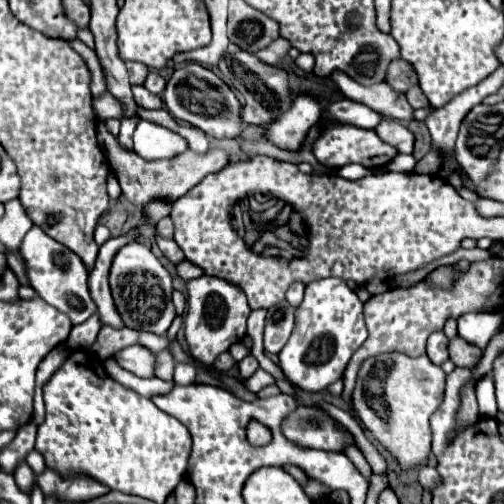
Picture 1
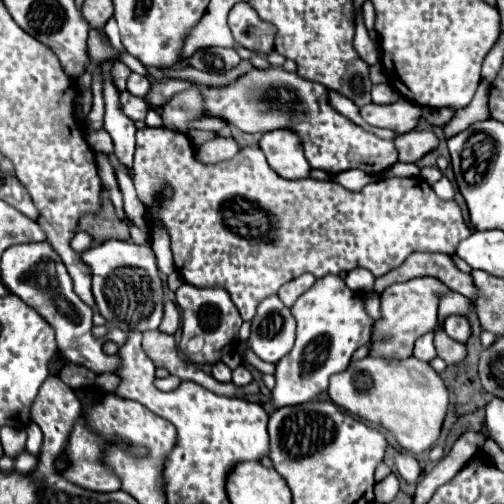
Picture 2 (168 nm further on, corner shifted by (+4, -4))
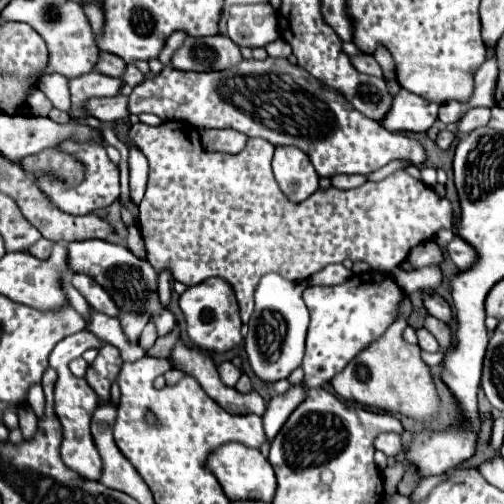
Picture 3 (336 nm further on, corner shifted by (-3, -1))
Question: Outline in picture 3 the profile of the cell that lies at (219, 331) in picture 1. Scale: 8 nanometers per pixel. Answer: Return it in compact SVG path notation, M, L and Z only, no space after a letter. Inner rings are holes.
M217 277L207 279L195 287L189 287L181 299L179 307L187 321L187 333L191 341L205 351L211 353L223 353L237 345L241 345L241 321L239 321L239 307L235 305L235 295L231 293L229 285L225 281L217 281Z

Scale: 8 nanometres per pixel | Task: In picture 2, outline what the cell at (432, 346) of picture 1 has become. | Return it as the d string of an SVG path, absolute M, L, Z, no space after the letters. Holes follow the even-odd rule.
M428 332L424 336L420 336L420 340L416 340L416 346L414 346L414 356L418 360L424 360L424 362L430 362L436 358L436 348L434 348L434 332Z

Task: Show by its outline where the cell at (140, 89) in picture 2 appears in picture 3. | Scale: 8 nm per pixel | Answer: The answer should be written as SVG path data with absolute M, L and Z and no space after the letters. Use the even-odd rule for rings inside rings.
M131 63L131 65L127 65L125 67L125 73L121 75L121 79L127 83L127 85L131 85L131 87L135 87L135 85L139 85L139 81L143 81L143 73Z

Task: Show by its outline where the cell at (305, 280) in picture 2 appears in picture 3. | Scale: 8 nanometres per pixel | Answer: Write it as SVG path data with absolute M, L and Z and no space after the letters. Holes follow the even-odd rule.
M327 265L319 273L315 273L315 277L309 277L307 283L309 285L339 285L339 283L347 281L351 275L353 273L349 269L345 269L343 265Z

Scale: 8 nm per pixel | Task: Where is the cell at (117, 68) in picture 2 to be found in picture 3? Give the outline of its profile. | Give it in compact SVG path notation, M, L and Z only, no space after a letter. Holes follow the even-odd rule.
M105 51L99 53L97 63L95 63L95 71L109 75L109 77L121 77L123 69L125 69L125 61L119 61L119 57L105 53Z

